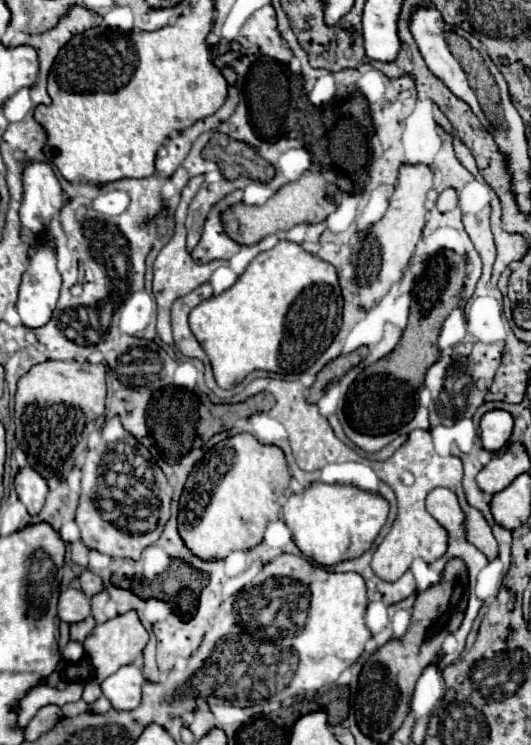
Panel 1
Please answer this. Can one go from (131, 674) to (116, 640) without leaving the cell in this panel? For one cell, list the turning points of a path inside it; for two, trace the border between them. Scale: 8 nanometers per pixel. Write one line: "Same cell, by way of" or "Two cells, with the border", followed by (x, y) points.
Two cells, with the border (101, 686), (101, 684), (108, 677), (110, 677), (110, 675), (116, 673), (118, 669), (121, 669), (126, 665), (138, 663)

